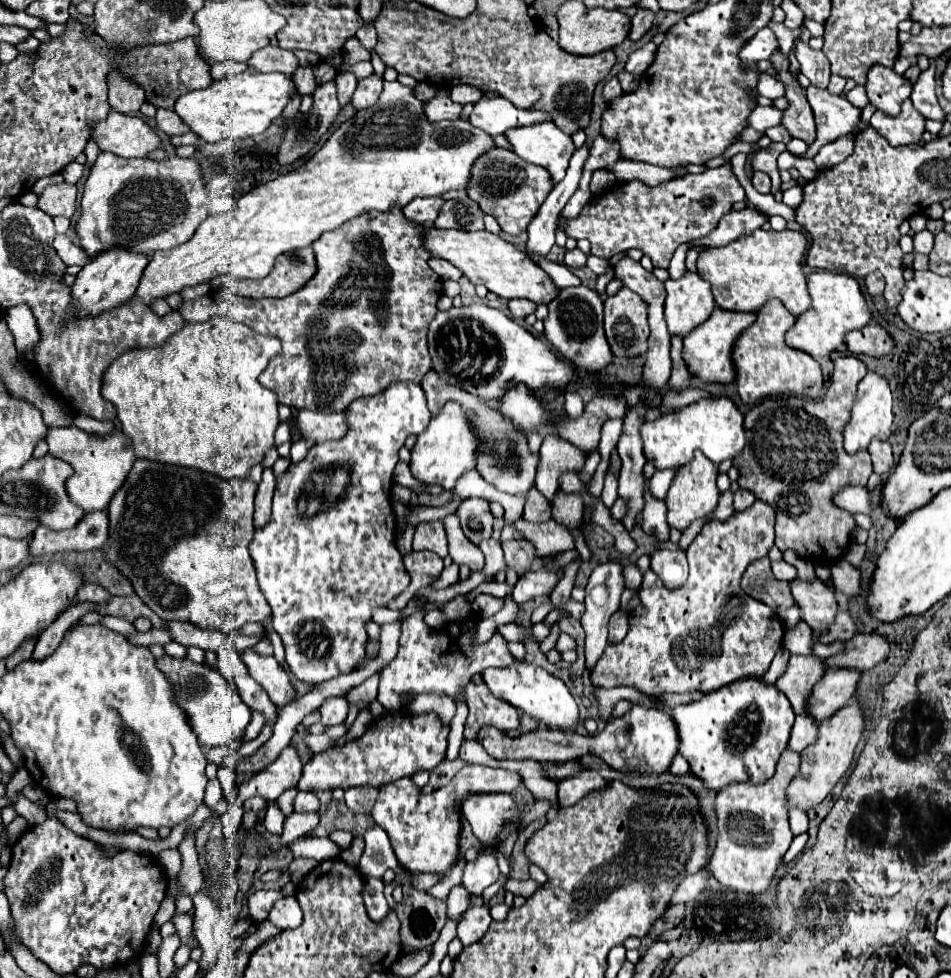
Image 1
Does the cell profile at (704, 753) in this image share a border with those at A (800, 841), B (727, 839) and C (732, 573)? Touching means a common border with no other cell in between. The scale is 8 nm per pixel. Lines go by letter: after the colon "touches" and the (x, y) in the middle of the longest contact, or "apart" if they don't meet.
A: apart
B: touches (754, 781)
C: touches (731, 682)

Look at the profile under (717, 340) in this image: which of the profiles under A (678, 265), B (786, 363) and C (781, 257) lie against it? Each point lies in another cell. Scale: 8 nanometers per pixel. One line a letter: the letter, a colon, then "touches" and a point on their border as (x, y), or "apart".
A: apart
B: touches (736, 341)
C: touches (735, 310)

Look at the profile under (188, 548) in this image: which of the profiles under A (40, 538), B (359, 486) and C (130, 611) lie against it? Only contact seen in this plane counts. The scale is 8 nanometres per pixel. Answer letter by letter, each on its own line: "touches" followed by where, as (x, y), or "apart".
A: touches (108, 527)
B: touches (257, 578)
C: touches (151, 608)

